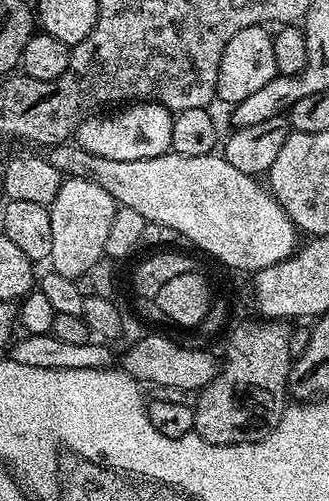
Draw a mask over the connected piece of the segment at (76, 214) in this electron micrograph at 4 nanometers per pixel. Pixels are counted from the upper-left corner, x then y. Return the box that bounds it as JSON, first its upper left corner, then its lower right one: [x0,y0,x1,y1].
[49,178,118,281]

